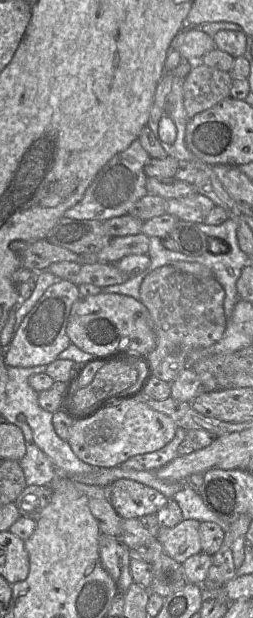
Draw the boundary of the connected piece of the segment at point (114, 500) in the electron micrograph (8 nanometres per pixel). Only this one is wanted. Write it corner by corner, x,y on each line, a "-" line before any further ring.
119,479
103,488
107,490
109,502
122,519
140,518
144,515
157,513
169,501
158,490
131,479

